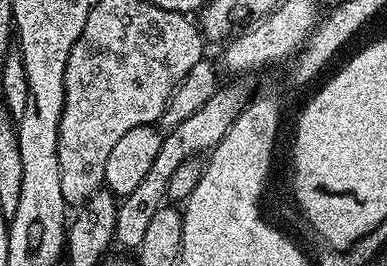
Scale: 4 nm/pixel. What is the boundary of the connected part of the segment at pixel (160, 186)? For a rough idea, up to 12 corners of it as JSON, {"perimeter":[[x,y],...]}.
{"perimeter":[[245,74],[162,135],[143,182],[120,197],[114,241],[140,249],[171,174],[204,157],[254,99]]}

